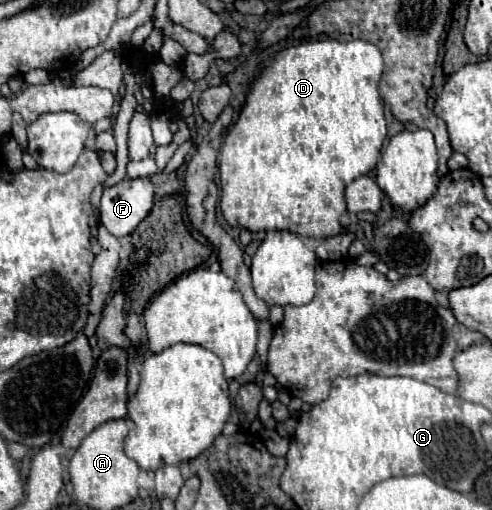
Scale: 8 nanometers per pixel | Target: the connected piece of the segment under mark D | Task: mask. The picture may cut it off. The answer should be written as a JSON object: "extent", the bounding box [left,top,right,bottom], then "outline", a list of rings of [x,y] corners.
{"extent":[219,39,388,239],"outline":[[[319,39],[319,41],[303,41],[295,47],[283,49],[281,53],[273,55],[261,69],[261,73],[251,79],[251,91],[247,95],[247,101],[239,113],[237,123],[230,127],[219,151],[219,179],[221,179],[221,213],[225,221],[231,227],[243,227],[249,229],[251,233],[261,233],[261,231],[271,231],[271,229],[287,229],[293,233],[299,233],[301,237],[311,237],[311,239],[325,239],[325,237],[335,237],[341,233],[341,215],[347,211],[345,205],[345,187],[361,175],[367,175],[379,161],[381,147],[385,141],[388,130],[387,122],[383,117],[383,105],[381,97],[377,91],[377,83],[383,73],[383,55],[381,51],[371,45],[369,41],[357,39],[349,43],[341,43],[335,39]]]}

